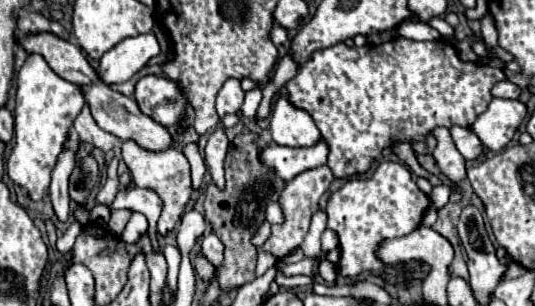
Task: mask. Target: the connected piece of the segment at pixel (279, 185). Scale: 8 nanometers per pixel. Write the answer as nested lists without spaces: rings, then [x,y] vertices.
[[[243,131],[239,133],[229,149],[227,149],[227,157],[225,157],[225,187],[219,189],[213,181],[207,185],[207,193],[205,193],[205,221],[211,225],[213,233],[221,239],[221,243],[225,245],[225,261],[221,265],[221,271],[219,271],[219,283],[221,287],[241,287],[249,281],[255,279],[255,265],[257,265],[257,247],[251,243],[253,235],[257,233],[257,229],[263,225],[265,221],[265,207],[275,201],[279,203],[279,197],[287,185],[287,181],[279,179],[265,163],[261,163],[261,147],[259,147],[259,135],[257,133],[251,133],[251,131]]]

